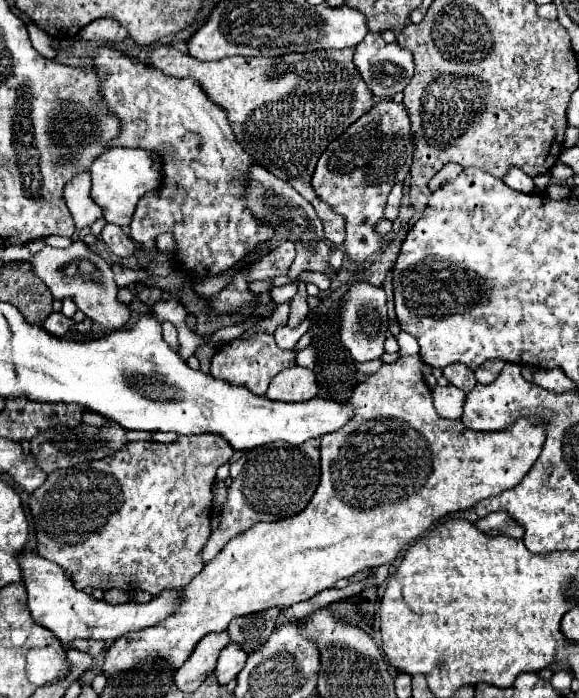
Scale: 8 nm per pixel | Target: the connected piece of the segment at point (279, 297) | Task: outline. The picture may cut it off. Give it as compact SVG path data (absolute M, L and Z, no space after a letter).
M298 281L275 287L270 292L273 303L276 305L289 302L298 291Z

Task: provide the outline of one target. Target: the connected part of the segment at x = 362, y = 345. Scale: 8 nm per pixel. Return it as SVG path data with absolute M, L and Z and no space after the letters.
M368 283L352 285L344 307L342 307L342 341L346 349L352 353L354 361L374 361L384 355L384 341L388 333L388 317L386 317L386 293L380 287L372 287Z

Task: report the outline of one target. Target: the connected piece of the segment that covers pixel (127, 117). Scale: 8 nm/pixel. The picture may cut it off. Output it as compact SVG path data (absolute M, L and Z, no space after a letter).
M100 47L94 55L94 67L102 77L104 101L110 111L122 121L122 133L112 141L112 147L142 147L158 151L164 159L164 185L158 193L150 193L138 203L138 213L130 223L130 237L140 243L142 249L152 251L156 245L156 235L172 231L178 241L176 259L186 263L186 267L198 271L200 275L218 275L244 257L262 241L274 237L270 227L258 223L258 219L246 209L244 187L240 185L238 175L244 175L252 159L244 149L234 141L226 113L208 101L206 93L200 91L200 85L194 79L174 79L162 71L150 69L144 63L132 61L130 57L114 51L112 47Z

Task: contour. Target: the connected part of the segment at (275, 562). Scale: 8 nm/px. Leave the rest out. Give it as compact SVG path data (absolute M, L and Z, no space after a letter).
M400 357L396 363L384 363L378 373L356 385L348 399L354 415L338 431L320 437L320 483L306 509L282 521L258 523L238 537L232 537L218 557L206 563L184 587L184 603L178 613L150 629L118 637L108 649L102 671L108 677L116 675L118 671L132 669L148 655L168 659L168 663L178 669L206 633L226 631L234 617L270 607L286 609L334 587L340 579L350 579L358 571L390 565L400 557L402 549L418 539L436 519L470 509L478 501L518 485L542 451L546 439L544 421L540 417L524 417L506 431L484 433L466 429L458 419L442 419L432 405L432 393L424 383L420 367L420 357Z

